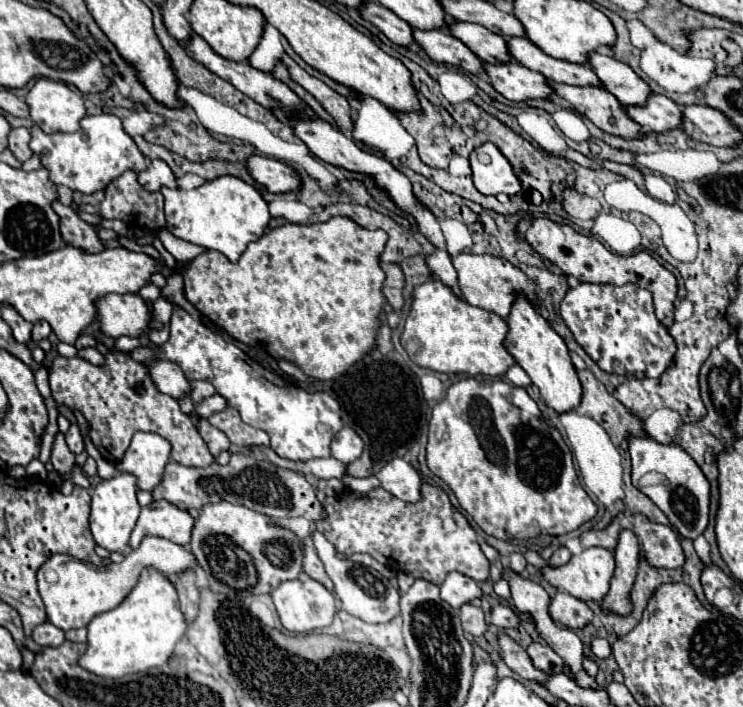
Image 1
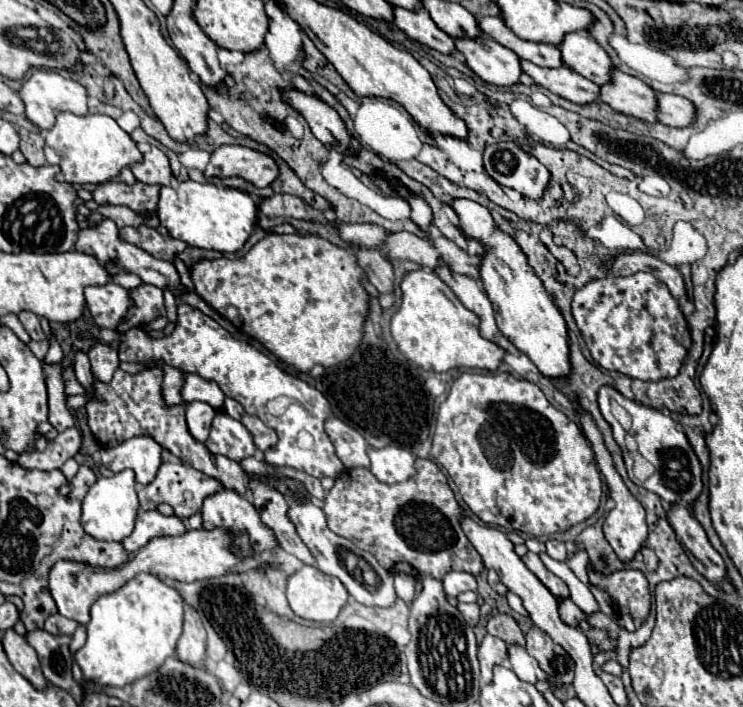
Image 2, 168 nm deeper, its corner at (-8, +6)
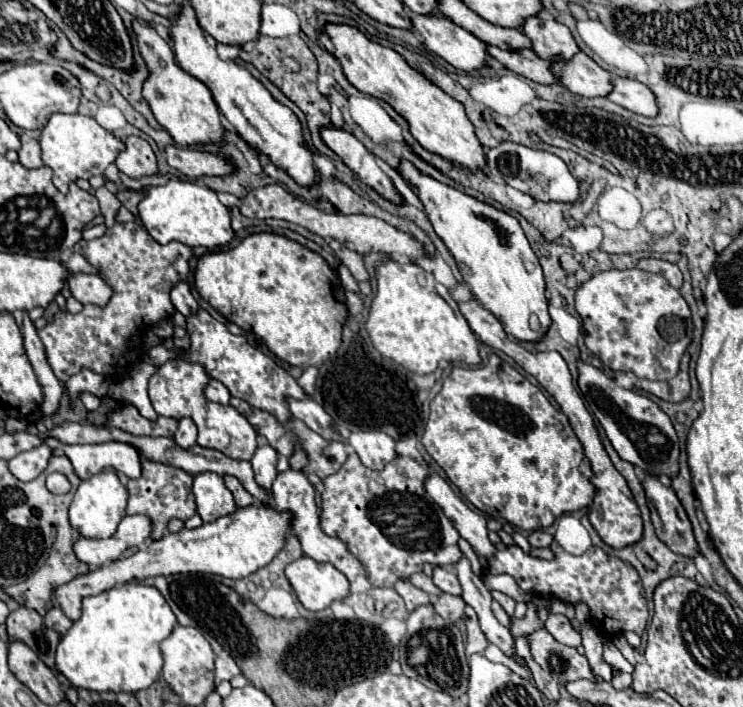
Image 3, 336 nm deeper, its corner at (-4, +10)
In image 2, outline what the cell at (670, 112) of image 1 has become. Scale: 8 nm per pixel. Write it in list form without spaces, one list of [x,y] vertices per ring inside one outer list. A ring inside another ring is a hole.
[[[612,69],[610,81],[600,87],[600,101],[622,115],[654,121],[654,89],[618,69]]]

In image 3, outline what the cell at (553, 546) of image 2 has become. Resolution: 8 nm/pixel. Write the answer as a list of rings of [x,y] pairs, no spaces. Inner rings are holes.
[[[532,531],[528,541],[532,547],[550,547],[550,541],[554,541],[554,537],[546,531]]]

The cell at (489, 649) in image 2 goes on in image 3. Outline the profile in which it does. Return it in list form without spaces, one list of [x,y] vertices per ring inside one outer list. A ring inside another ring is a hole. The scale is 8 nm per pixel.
[[[466,607],[466,655],[482,653],[486,647],[488,641],[478,625],[478,615],[474,613],[474,609]]]

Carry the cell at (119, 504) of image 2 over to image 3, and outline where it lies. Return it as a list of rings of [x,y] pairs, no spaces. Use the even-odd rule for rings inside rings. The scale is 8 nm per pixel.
[[[100,471],[98,475],[92,475],[90,479],[84,479],[74,493],[72,505],[70,505],[70,525],[88,539],[106,539],[114,535],[114,529],[118,529],[122,517],[126,515],[126,501],[128,501],[128,489],[118,479],[114,471]]]

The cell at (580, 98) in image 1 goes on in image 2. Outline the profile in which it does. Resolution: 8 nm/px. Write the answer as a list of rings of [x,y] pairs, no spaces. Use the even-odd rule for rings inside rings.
[[[520,59],[520,65],[522,65],[522,71],[534,79],[534,83],[542,85],[544,89],[548,89],[568,101],[582,105],[582,103],[590,103],[598,97],[598,85],[594,85],[592,81],[586,81],[584,77],[578,77],[578,73],[574,73],[572,69],[538,67],[526,59]]]

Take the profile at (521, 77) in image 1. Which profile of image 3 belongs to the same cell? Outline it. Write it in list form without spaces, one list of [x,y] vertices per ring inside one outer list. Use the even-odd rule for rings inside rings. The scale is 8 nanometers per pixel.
[[[416,13],[410,17],[414,31],[424,37],[424,45],[448,61],[452,67],[472,73],[488,65],[490,55],[486,53],[486,43],[460,25],[454,25],[448,17]]]

